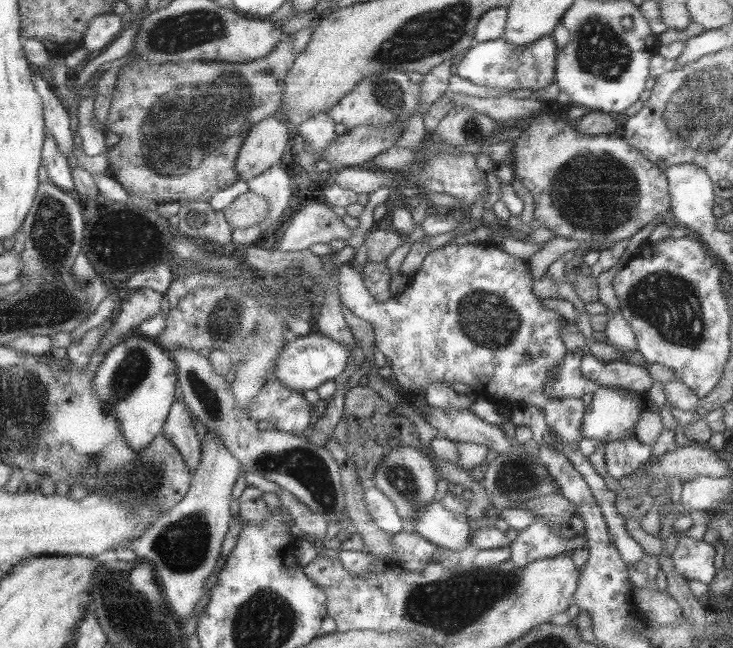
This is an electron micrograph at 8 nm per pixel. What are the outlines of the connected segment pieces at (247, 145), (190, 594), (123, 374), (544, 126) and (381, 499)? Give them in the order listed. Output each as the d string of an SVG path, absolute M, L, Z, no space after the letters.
M276 113L252 123L236 160L235 169L239 174L239 180L247 183L275 165L287 146L287 130L287 122Z
M207 430L202 439L201 464L192 474L192 484L188 494L171 511L157 516L143 534L129 541L125 546L124 550L130 549L137 558L153 565L167 604L181 618L188 619L193 614L197 602L205 594L205 582L217 566L217 560L219 560L219 554L222 554L224 540L228 535L230 522L233 518L231 516L233 488L235 488L235 484L243 472L242 464L222 441L222 438L215 431Z
M135 334L109 351L94 378L94 389L118 416L125 438L133 450L143 450L164 432L177 392L178 364L150 337Z
M551 112L544 113L522 126L520 128L520 135L514 139L513 143L515 144L515 147L513 147L515 161L513 162L515 166L513 172L516 174L515 178L521 182L524 188L527 188L527 191L534 200L533 207L535 207L535 210L533 212L533 225L543 226L543 228L550 230L556 237L576 240L579 241L579 243L585 243L591 240L591 243L615 244L623 239L629 239L633 234L637 233L637 231L643 229L643 227L648 224L653 224L655 226L655 224L657 224L655 222L657 216L665 215L669 211L668 186L663 171L653 166L640 152L637 152L637 149L631 148L622 137L616 135L614 132L597 136L579 134L574 129L574 122L567 122L564 114L561 112L558 114Z
M376 487L365 488L362 499L377 528L384 533L393 535L403 530L402 518L396 513L391 500Z

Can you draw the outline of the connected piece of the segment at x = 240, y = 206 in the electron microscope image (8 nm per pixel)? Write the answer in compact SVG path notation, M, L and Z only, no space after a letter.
M248 191L239 195L223 212L233 230L239 230L261 223L267 217L268 205L261 196Z

